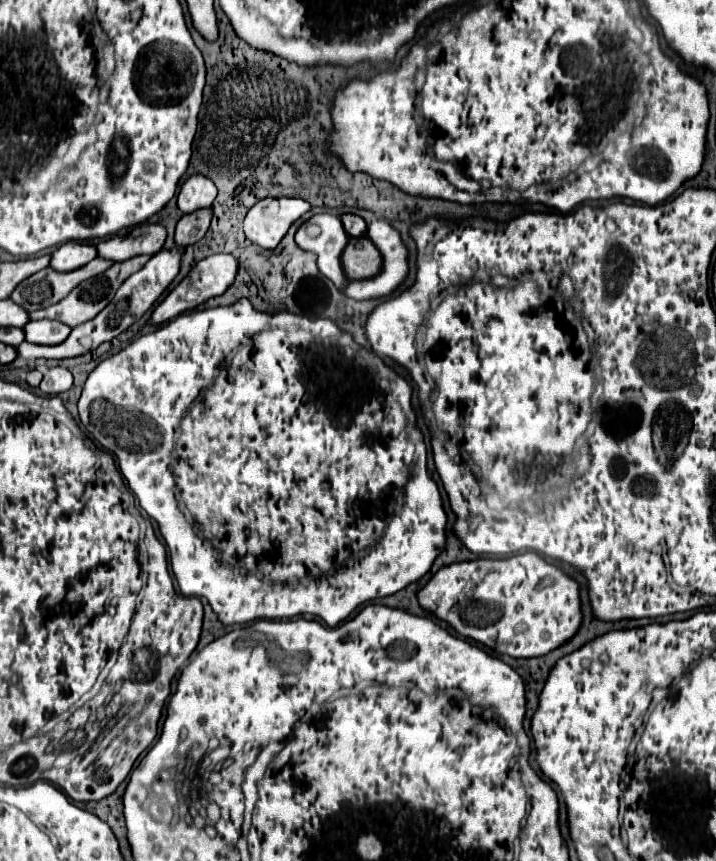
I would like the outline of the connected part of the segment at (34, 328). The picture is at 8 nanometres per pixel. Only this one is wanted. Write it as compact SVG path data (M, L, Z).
M41 320L41 322L25 324L23 332L25 332L27 342L55 346L55 344L61 344L69 336L71 328L67 328L65 324L61 324L57 320Z

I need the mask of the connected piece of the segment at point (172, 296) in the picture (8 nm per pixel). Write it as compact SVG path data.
M213 254L213 256L205 258L205 260L201 260L201 262L165 296L165 300L153 310L153 314L151 314L151 318L149 318L147 324L149 324L149 326L157 326L157 324L163 324L163 322L169 322L169 320L177 318L179 314L197 308L197 306L203 304L205 300L223 294L223 292L233 284L235 272L237 272L237 258L235 258L233 254Z

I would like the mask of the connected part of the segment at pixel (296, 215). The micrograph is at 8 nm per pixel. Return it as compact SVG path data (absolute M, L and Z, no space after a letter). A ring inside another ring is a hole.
M263 198L245 216L245 224L243 224L245 236L247 236L247 240L251 240L253 244L257 244L261 248L275 248L281 242L281 238L287 234L289 226L295 220L299 220L309 208L311 206L301 198Z

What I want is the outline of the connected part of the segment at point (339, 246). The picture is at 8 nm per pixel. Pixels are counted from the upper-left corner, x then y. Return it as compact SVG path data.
M315 214L307 222L303 222L295 234L295 242L299 248L317 254L317 266L321 274L325 274L333 284L343 290L345 286L345 272L341 270L339 256L347 244L347 232L339 216L331 214Z

